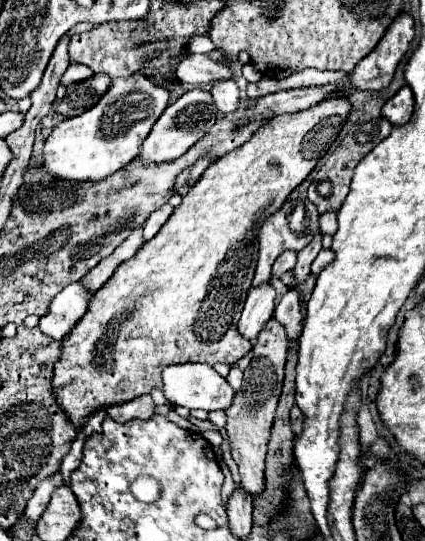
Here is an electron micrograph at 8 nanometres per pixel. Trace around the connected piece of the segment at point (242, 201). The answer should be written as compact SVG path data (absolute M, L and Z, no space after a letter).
M335 95L333 99L323 99L321 103L309 107L307 111L297 111L297 113L287 113L287 115L277 115L273 119L269 119L265 125L261 125L249 139L249 143L243 143L241 147L237 147L237 151L229 151L229 155L213 161L203 175L199 177L199 181L195 185L191 185L191 189L187 191L187 195L183 195L183 201L179 207L175 207L175 211L171 213L171 217L167 219L167 223L161 227L161 231L147 241L137 253L135 257L123 261L115 273L111 275L111 279L93 295L93 299L89 301L89 307L85 311L85 315L81 317L81 323L77 323L77 327L71 331L71 335L63 341L61 345L61 359L55 363L55 375L53 375L53 391L57 397L57 403L65 409L67 417L71 419L71 423L75 427L83 427L85 417L101 407L109 407L109 405L117 405L117 403L125 403L131 401L143 393L149 393L153 387L161 387L161 371L167 365L175 365L175 363L187 363L187 361L197 361L197 363L227 363L233 365L235 361L239 361L241 357L245 357L251 351L251 341L241 337L237 331L237 319L243 311L243 303L247 299L251 281L253 281L253 273L255 273L255 265L257 265L257 251L259 247L253 245L237 245L237 243L253 243L257 237L257 227L259 223L269 215L275 213L287 199L287 195L305 181L305 177L313 171L313 167L317 165L317 161L325 155L325 151L333 145L333 141L337 139L337 135L341 133L347 117L351 111L351 103L347 97L339 97Z

